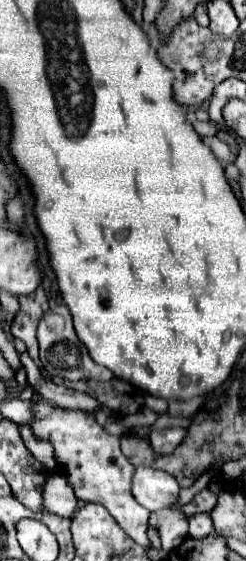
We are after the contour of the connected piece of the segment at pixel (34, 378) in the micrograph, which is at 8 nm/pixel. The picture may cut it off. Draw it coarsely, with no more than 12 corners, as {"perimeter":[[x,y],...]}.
{"perimeter":[[21,353],[29,385],[63,409],[97,411],[99,403],[85,393],[59,387],[41,377],[29,353]]}

